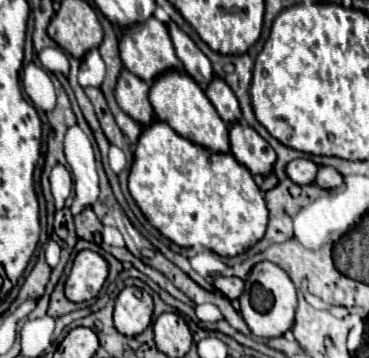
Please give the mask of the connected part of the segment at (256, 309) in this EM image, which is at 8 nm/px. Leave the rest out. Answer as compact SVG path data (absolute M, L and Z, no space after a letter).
M261 261L251 269L245 293L239 297L241 313L255 337L281 337L291 325L297 309L297 291L291 277L275 263Z

